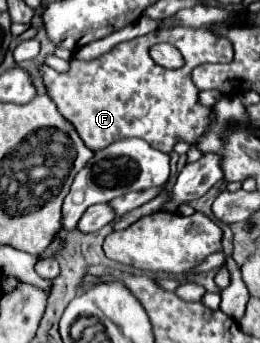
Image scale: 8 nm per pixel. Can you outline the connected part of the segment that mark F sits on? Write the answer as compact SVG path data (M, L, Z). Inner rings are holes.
M177 26L121 42L91 62L71 60L71 68L65 74L59 74L49 66L41 66L41 72L51 100L57 104L59 112L75 126L91 150L101 150L123 138L143 138L153 148L171 152L177 138L183 138L191 144L199 134L205 132L209 122L209 108L199 104L199 90L189 81L191 70L205 62L231 60L233 48L227 38L213 36L211 32L205 32L205 28ZM161 42L167 42L181 52L185 60L181 68L167 70L151 60L149 48Z

